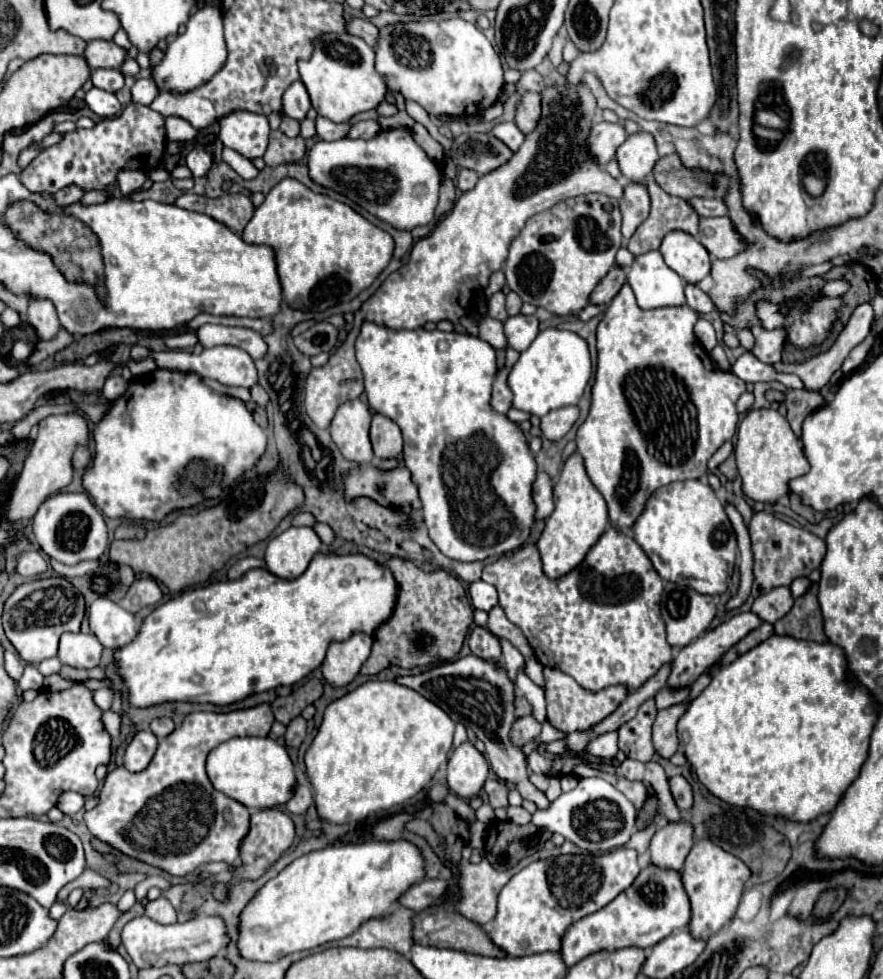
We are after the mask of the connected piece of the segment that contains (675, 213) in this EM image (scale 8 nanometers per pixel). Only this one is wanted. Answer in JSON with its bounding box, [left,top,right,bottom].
[627,181,699,255]

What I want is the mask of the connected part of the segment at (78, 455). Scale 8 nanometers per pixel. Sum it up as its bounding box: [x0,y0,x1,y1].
[73,447,91,469]

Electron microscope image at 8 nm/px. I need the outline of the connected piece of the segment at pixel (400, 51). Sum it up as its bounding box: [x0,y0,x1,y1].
[375,19,505,115]

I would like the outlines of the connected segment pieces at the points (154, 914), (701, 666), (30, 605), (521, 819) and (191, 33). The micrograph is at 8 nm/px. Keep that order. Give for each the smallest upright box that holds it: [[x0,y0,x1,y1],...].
[[145,897,177,923],[669,611,761,687],[3,577,85,665],[507,807,531,823],[153,5,227,93]]

